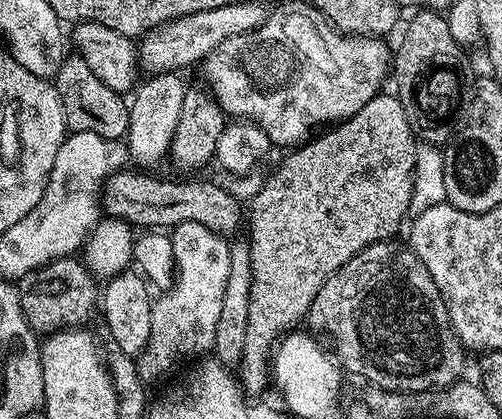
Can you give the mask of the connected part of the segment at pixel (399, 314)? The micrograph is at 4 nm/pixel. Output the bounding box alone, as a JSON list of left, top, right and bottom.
[305,240,465,393]

